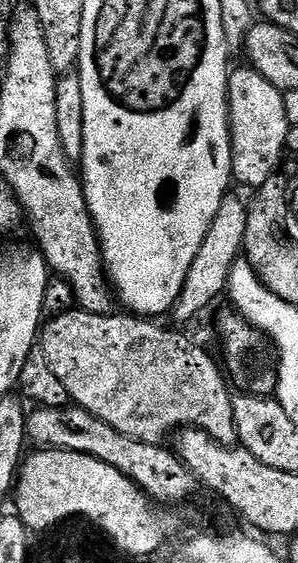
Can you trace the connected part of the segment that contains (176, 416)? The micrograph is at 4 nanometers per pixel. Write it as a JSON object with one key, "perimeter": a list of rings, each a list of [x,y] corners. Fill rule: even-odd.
{"perimeter":[[[73,310],[43,325],[38,336],[39,343],[46,354],[46,362],[50,362],[50,370],[54,370],[62,386],[66,386],[72,404],[85,408],[95,420],[114,426],[118,434],[126,434],[147,444],[160,444],[167,432],[200,428],[219,444],[235,445],[238,435],[232,405],[233,393],[228,392],[225,373],[222,368],[220,373],[215,358],[202,345],[195,344],[180,332],[167,332],[156,325],[159,323],[148,318],[123,315],[103,316]]]}

